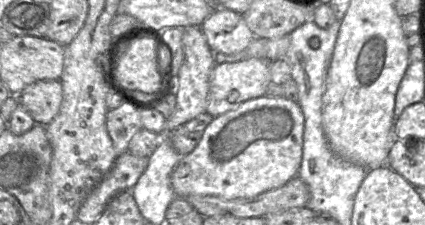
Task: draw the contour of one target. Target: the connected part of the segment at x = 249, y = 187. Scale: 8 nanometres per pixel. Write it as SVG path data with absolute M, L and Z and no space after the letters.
M262 96L215 117L195 149L183 156L171 174L176 197L216 196L252 199L282 187L298 175L303 154L304 115L298 102Z

